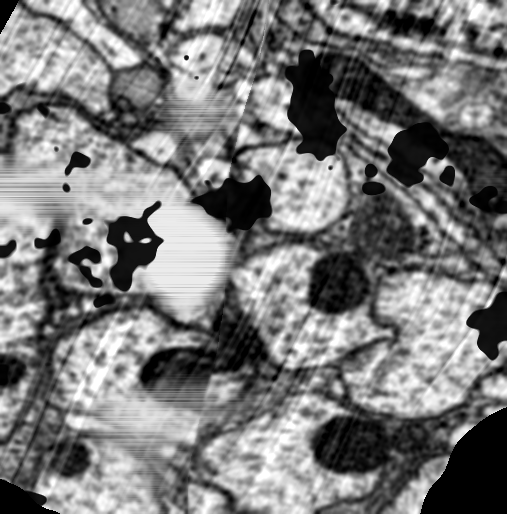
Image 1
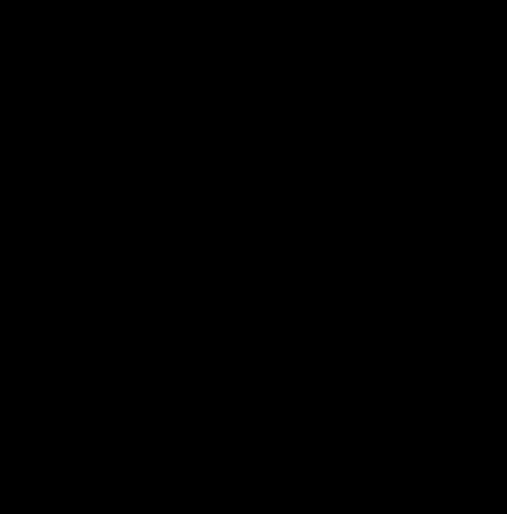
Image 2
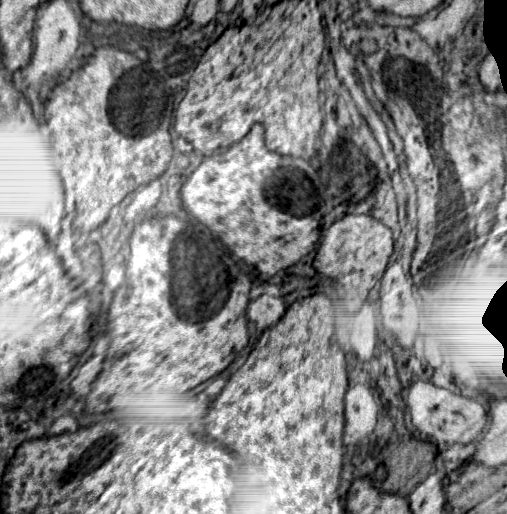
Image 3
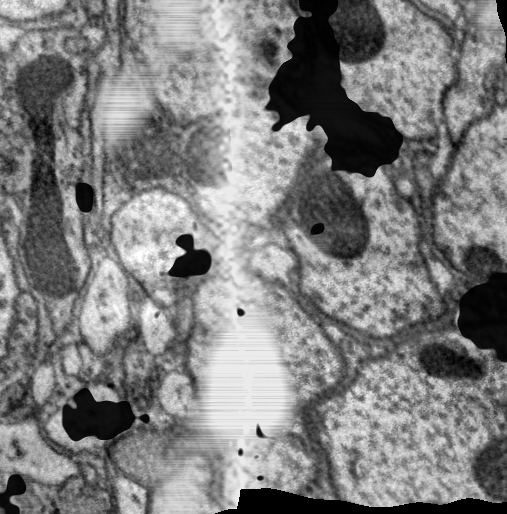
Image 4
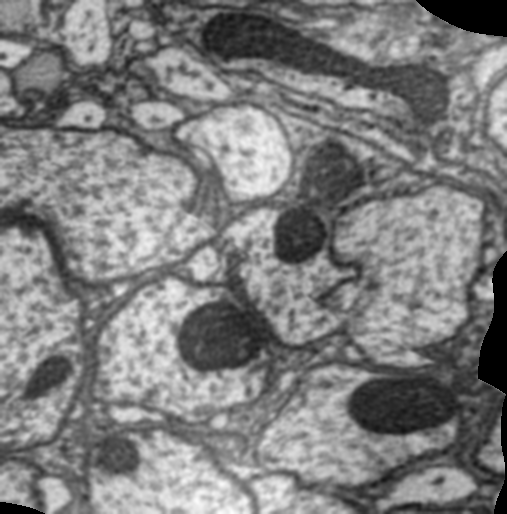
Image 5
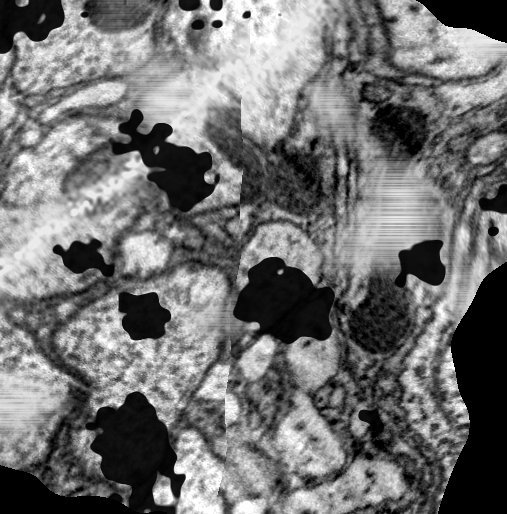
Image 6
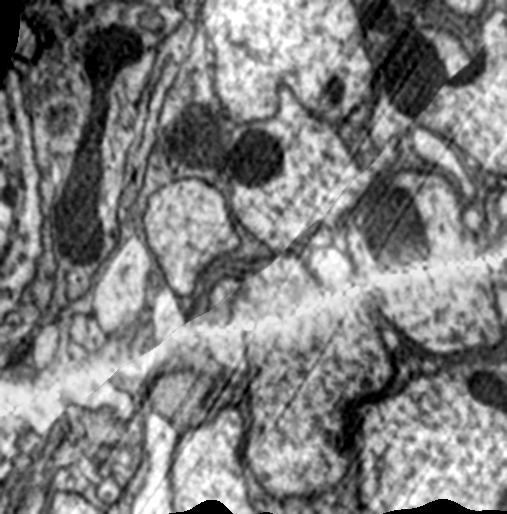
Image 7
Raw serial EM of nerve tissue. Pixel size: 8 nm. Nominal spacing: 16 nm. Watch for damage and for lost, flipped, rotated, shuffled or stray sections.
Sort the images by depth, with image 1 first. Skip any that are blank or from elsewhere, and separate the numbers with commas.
1, 5, 3, 4, 7, 6

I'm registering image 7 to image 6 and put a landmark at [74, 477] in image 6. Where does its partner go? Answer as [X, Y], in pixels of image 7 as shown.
[327, 506]

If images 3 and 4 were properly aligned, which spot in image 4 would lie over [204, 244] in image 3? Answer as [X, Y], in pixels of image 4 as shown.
[309, 183]

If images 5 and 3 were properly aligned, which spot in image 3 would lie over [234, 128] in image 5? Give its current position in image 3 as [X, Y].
[370, 263]

